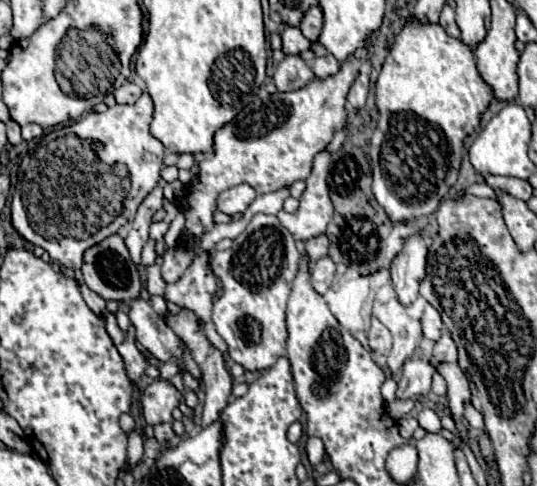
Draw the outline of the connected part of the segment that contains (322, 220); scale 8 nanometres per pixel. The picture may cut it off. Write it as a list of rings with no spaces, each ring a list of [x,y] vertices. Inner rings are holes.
[[[321,151],[319,157],[315,157],[313,161],[313,171],[307,179],[307,189],[301,195],[299,209],[295,213],[277,213],[279,221],[291,231],[297,241],[307,243],[309,239],[323,235],[333,217],[333,203],[329,199],[329,187],[325,181],[329,161],[331,155],[327,151]]]

